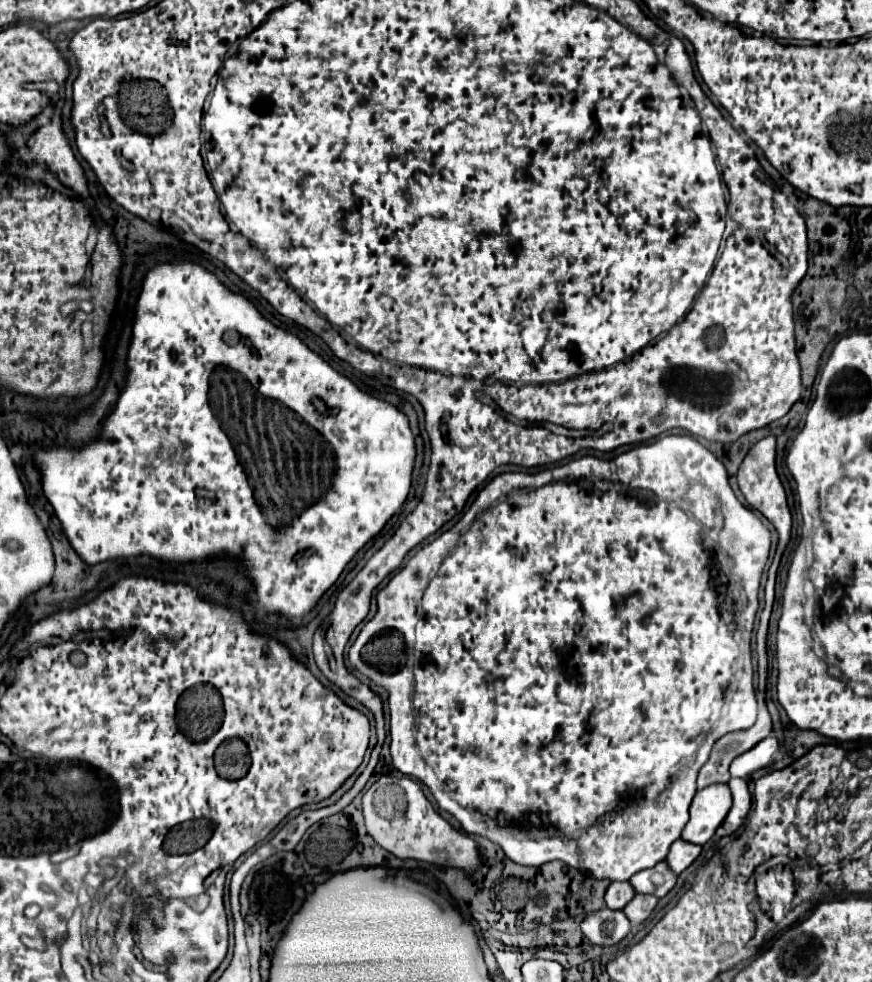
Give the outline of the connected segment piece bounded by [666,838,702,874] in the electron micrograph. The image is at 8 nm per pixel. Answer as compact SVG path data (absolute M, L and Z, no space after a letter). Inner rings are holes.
M680 838L680 840L674 842L674 846L670 848L670 854L666 856L666 862L668 862L668 866L670 866L676 874L680 874L682 870L686 870L686 868L698 858L700 850L702 850L702 846L692 844L692 842L686 842L686 840Z

